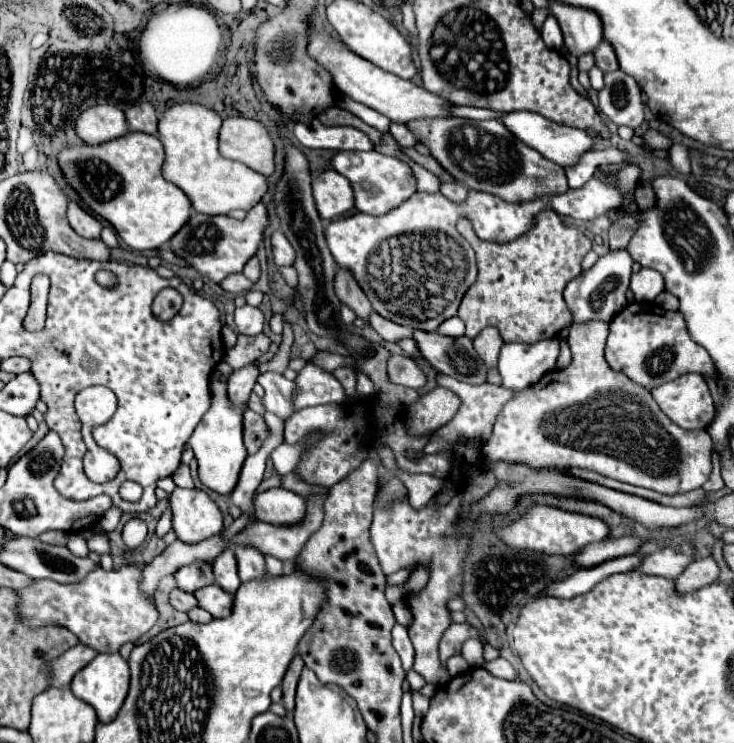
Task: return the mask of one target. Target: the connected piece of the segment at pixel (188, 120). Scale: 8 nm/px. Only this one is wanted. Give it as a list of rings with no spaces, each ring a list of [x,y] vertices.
[[[181,103],[163,111],[157,127],[157,137],[165,147],[163,177],[175,183],[191,201],[197,213],[205,215],[225,215],[231,209],[253,209],[267,191],[267,181],[263,175],[253,173],[237,161],[229,161],[217,151],[217,135],[221,127],[221,117],[199,105]]]

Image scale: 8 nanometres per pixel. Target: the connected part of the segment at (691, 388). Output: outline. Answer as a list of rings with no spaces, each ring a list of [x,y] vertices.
[[[689,373],[677,381],[669,381],[657,389],[651,389],[659,409],[679,427],[707,429],[715,417],[713,399],[707,383],[701,375]]]

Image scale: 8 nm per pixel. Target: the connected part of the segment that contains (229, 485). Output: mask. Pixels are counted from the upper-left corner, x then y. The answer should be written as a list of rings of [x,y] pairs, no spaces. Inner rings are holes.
[[[223,381],[211,383],[211,409],[205,413],[197,429],[193,431],[189,445],[199,463],[199,481],[215,491],[217,495],[229,497],[237,485],[237,477],[241,473],[241,465],[247,457],[247,449],[243,445],[243,409],[231,407],[227,399],[227,385]]]

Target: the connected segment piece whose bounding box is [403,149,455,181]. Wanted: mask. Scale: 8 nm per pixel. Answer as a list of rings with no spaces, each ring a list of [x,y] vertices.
[[[403,149],[415,163],[419,163],[419,165],[423,165],[425,169],[429,169],[433,175],[437,175],[441,181],[455,181],[453,177],[449,177],[447,173],[445,173],[445,169],[441,169],[441,165],[437,165],[437,159],[435,157],[425,157],[425,155],[421,155],[421,153],[417,153],[415,149]]]

